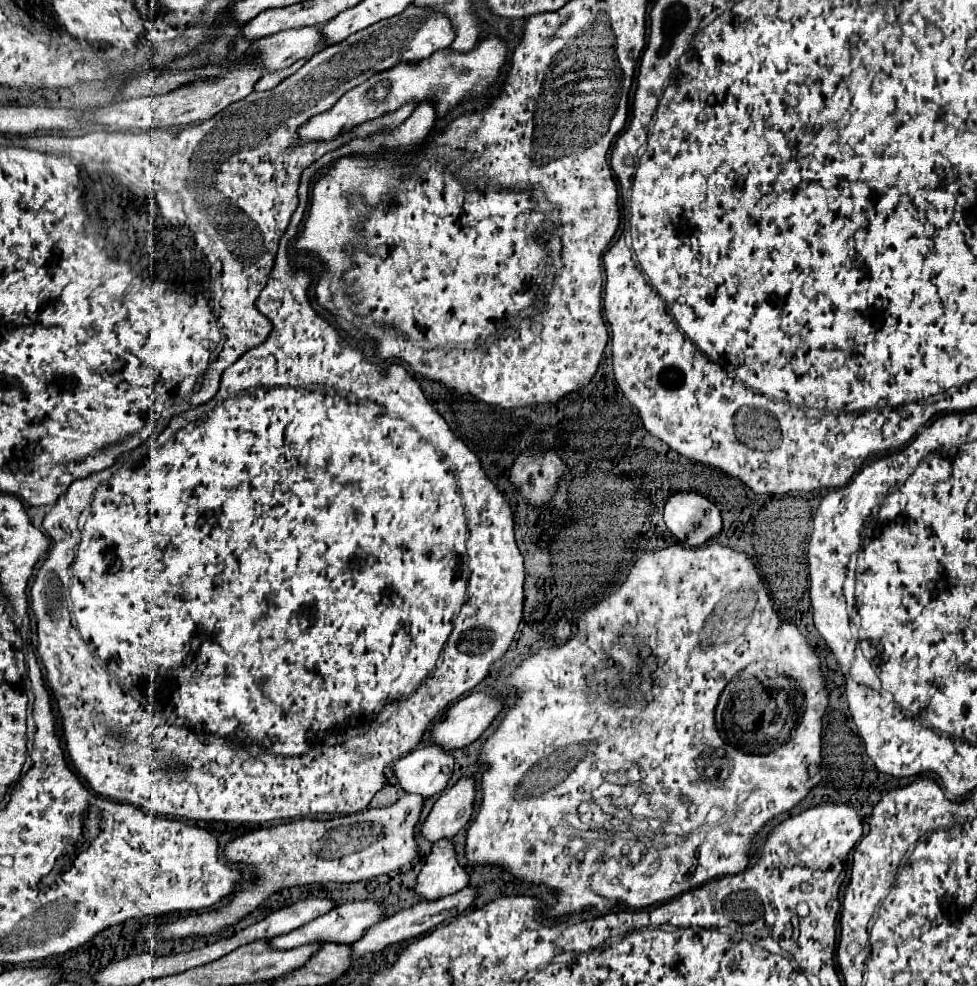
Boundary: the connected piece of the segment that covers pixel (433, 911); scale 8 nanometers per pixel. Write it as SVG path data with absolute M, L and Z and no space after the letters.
M465 887L453 895L447 895L447 897L441 897L437 901L421 901L409 909L403 909L391 917L385 917L381 919L381 923L375 923L373 927L369 927L369 931L365 931L365 937L357 939L353 943L353 955L355 957L363 957L367 953L377 953L381 949L385 949L387 945L393 945L393 943L401 943L405 939L413 939L413 937L419 937L431 929L435 929L437 925L461 915L469 903L475 899L475 889L473 887Z

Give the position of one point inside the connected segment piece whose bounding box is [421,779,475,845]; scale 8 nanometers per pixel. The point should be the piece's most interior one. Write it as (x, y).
(452, 811)

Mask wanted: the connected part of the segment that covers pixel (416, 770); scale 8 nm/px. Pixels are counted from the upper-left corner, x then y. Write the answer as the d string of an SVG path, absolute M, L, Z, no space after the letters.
M417 747L393 763L393 773L403 791L427 799L447 787L453 773L453 755L441 747Z

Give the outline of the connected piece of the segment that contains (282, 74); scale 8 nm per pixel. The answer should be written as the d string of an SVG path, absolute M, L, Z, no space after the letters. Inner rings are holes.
M299 59L297 63L293 63L291 67L287 67L285 71L273 71L273 73L265 73L257 83L255 83L255 91L267 91L269 87L275 87L277 83L281 83L281 79L287 79L289 75L297 73L297 69L305 63L305 59Z

